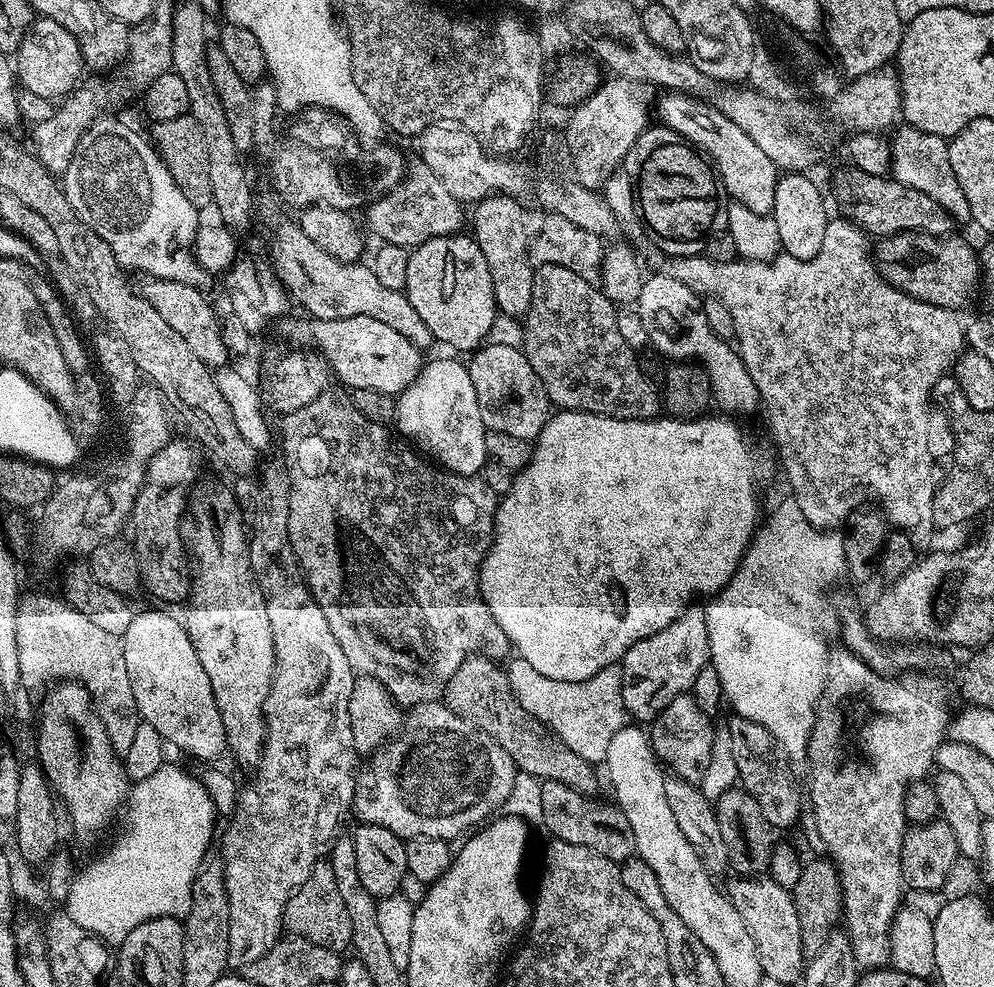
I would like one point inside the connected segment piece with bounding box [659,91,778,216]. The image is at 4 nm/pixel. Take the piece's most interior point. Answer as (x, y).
(742, 168)

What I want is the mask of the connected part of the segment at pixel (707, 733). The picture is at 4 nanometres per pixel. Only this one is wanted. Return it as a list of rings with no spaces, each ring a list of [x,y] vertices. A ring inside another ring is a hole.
[[[690,694],[674,698],[670,706],[656,717],[650,728],[652,748],[656,758],[665,769],[673,768],[675,779],[684,780],[688,784],[699,785],[700,779],[712,761],[712,747],[718,742],[716,728],[712,725],[713,717]]]

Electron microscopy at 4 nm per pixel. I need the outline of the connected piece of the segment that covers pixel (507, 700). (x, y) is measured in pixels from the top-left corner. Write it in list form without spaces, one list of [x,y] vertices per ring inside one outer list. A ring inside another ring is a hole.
[[[469,656],[450,678],[442,697],[443,703],[447,704],[455,716],[462,718],[462,722],[494,738],[494,742],[502,746],[506,754],[510,754],[519,771],[537,776],[541,782],[562,782],[578,790],[583,796],[592,796],[596,788],[597,769],[578,754],[574,754],[574,750],[556,739],[533,716],[526,714],[526,710],[522,710],[518,698],[514,698],[514,690],[510,690],[507,671],[496,664],[499,663],[495,659],[486,656]]]

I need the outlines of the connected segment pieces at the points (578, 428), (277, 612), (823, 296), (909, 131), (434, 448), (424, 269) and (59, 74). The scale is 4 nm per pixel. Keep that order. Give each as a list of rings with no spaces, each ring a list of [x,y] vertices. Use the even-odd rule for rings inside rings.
[[[567,410],[549,415],[543,430],[536,435],[530,462],[520,471],[510,490],[499,497],[492,547],[480,567],[480,597],[486,606],[490,606],[494,622],[506,630],[506,638],[515,655],[530,662],[538,674],[546,674],[546,678],[558,682],[582,682],[586,678],[594,678],[598,670],[619,664],[634,642],[642,642],[642,638],[658,634],[658,630],[677,620],[695,601],[692,600],[695,596],[708,598],[728,585],[762,520],[760,464],[743,430],[732,421],[735,419],[724,414],[712,415],[705,414],[690,420],[619,420],[602,414]]]
[[[279,463],[268,464],[264,468],[264,497],[256,508],[256,525],[251,525],[248,537],[248,553],[250,554],[250,566],[254,578],[264,595],[266,602],[266,614],[270,618],[270,634],[274,638],[274,670],[272,671],[272,685],[268,691],[268,697],[264,703],[264,749],[260,752],[260,762],[255,765],[252,781],[241,787],[238,792],[236,808],[231,816],[227,817],[228,829],[224,832],[224,885],[226,886],[226,898],[228,899],[228,968],[242,970],[250,962],[258,962],[262,954],[271,944],[276,943],[282,936],[282,925],[284,923],[284,911],[286,902],[310,878],[310,870],[327,857],[333,840],[341,831],[340,823],[348,812],[348,807],[357,799],[356,796],[356,763],[358,757],[354,750],[354,734],[350,734],[350,690],[354,686],[356,676],[353,673],[350,662],[346,662],[346,654],[342,654],[342,646],[338,646],[330,626],[326,623],[326,616],[314,598],[310,594],[304,577],[300,574],[300,565],[296,563],[296,556],[290,546],[288,537],[288,523],[290,522],[290,498],[288,497],[288,474]]]
[[[836,218],[829,219],[828,225],[826,226],[826,238],[822,238],[822,250],[818,250],[818,254],[814,254],[814,258],[806,258],[803,260],[802,258],[778,254],[772,260],[746,260],[737,258],[730,262],[714,262],[711,258],[703,254],[673,256],[663,261],[665,264],[662,272],[663,275],[669,276],[670,278],[678,278],[678,282],[690,286],[690,290],[694,290],[696,295],[701,298],[716,296],[718,302],[722,302],[722,306],[726,306],[726,310],[730,310],[730,318],[734,318],[734,347],[736,353],[742,358],[742,362],[746,366],[750,378],[754,378],[754,386],[760,395],[762,413],[764,412],[765,418],[768,419],[768,428],[772,431],[772,440],[776,443],[777,450],[780,451],[780,464],[784,467],[784,476],[788,479],[789,486],[792,487],[792,492],[790,492],[791,499],[795,500],[798,510],[802,510],[802,514],[806,514],[806,522],[810,522],[815,528],[821,530],[832,530],[837,527],[835,524],[843,525],[857,508],[867,505],[869,502],[878,502],[878,507],[880,511],[884,513],[884,519],[888,521],[889,525],[891,525],[893,529],[903,530],[903,532],[912,539],[912,543],[916,545],[917,549],[924,550],[929,547],[927,544],[932,540],[931,532],[934,532],[932,507],[934,506],[934,494],[938,487],[938,479],[936,480],[935,474],[932,473],[932,448],[928,445],[928,399],[933,399],[937,382],[955,365],[961,352],[965,351],[964,324],[962,320],[956,317],[959,315],[957,315],[953,309],[934,306],[921,300],[915,300],[914,298],[910,298],[906,293],[899,292],[894,286],[890,286],[890,282],[886,282],[880,276],[880,271],[876,268],[876,261],[873,253],[870,251],[870,244],[868,248],[869,237],[866,235],[864,229],[858,227],[858,225],[852,223],[852,221],[847,218],[839,219],[840,220],[836,220]]]
[[[911,126],[903,127],[897,127],[891,133],[892,138],[890,137],[891,179],[906,186],[914,186],[914,190],[934,198],[934,202],[938,202],[938,206],[942,206],[942,210],[946,210],[946,214],[950,214],[953,221],[971,221],[970,202],[966,202],[966,194],[962,194],[962,186],[958,186],[958,178],[954,178],[954,166],[950,166],[948,140],[943,136],[926,134]]]
[[[429,359],[421,368],[420,377],[395,397],[394,428],[405,441],[427,453],[439,467],[460,476],[474,476],[486,462],[486,429],[468,365],[463,359],[452,359],[456,360]]]
[[[464,235],[430,238],[425,244],[417,244],[411,249],[403,290],[410,306],[414,306],[422,322],[426,322],[426,330],[430,330],[433,341],[441,340],[456,354],[468,354],[481,347],[498,317],[490,266],[486,266],[486,257],[475,239]]]
[[[48,16],[33,19],[27,34],[24,35],[14,53],[14,76],[19,87],[21,89],[24,87],[30,95],[37,96],[40,100],[67,96],[77,87],[76,79],[79,78],[80,71],[85,71],[85,68],[80,44],[74,38],[74,34],[70,34],[66,26],[54,22]]]

